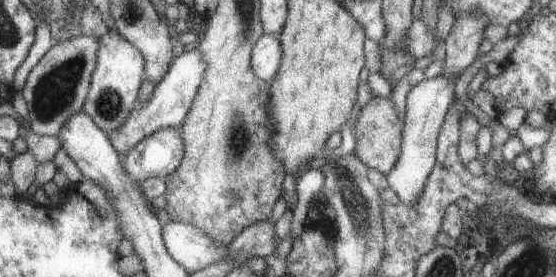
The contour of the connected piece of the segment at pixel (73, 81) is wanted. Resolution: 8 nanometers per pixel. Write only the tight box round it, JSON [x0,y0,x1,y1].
[21,36,97,137]

